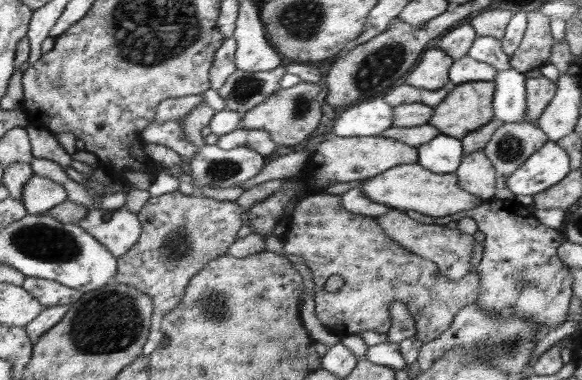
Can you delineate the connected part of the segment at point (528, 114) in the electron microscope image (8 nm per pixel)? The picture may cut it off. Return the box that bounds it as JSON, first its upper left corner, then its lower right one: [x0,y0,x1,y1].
[523,76,557,124]

